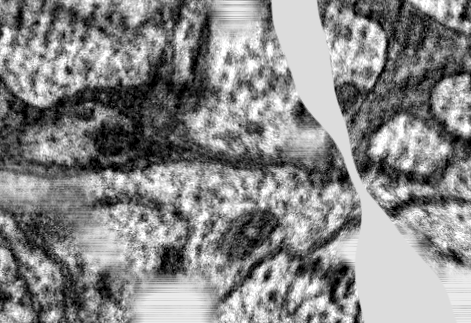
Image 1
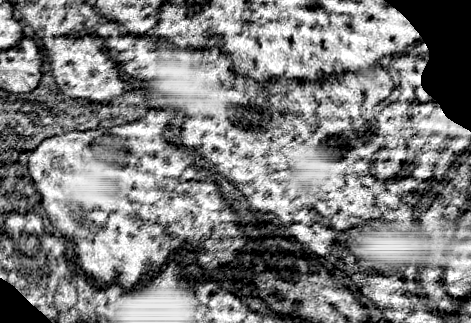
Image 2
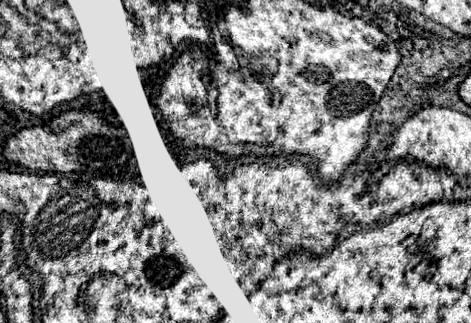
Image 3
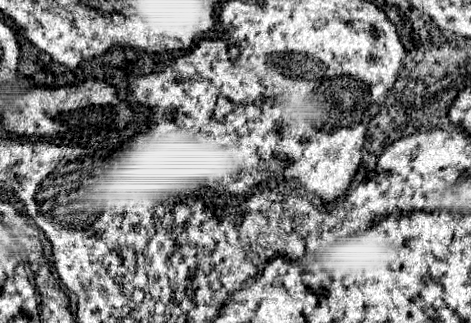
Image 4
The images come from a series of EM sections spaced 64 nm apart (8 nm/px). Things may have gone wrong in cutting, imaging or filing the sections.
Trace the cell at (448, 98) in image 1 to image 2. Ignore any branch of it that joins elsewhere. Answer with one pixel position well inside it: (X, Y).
(18, 72)

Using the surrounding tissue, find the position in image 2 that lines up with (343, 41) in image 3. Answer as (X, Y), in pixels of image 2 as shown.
(62, 187)

